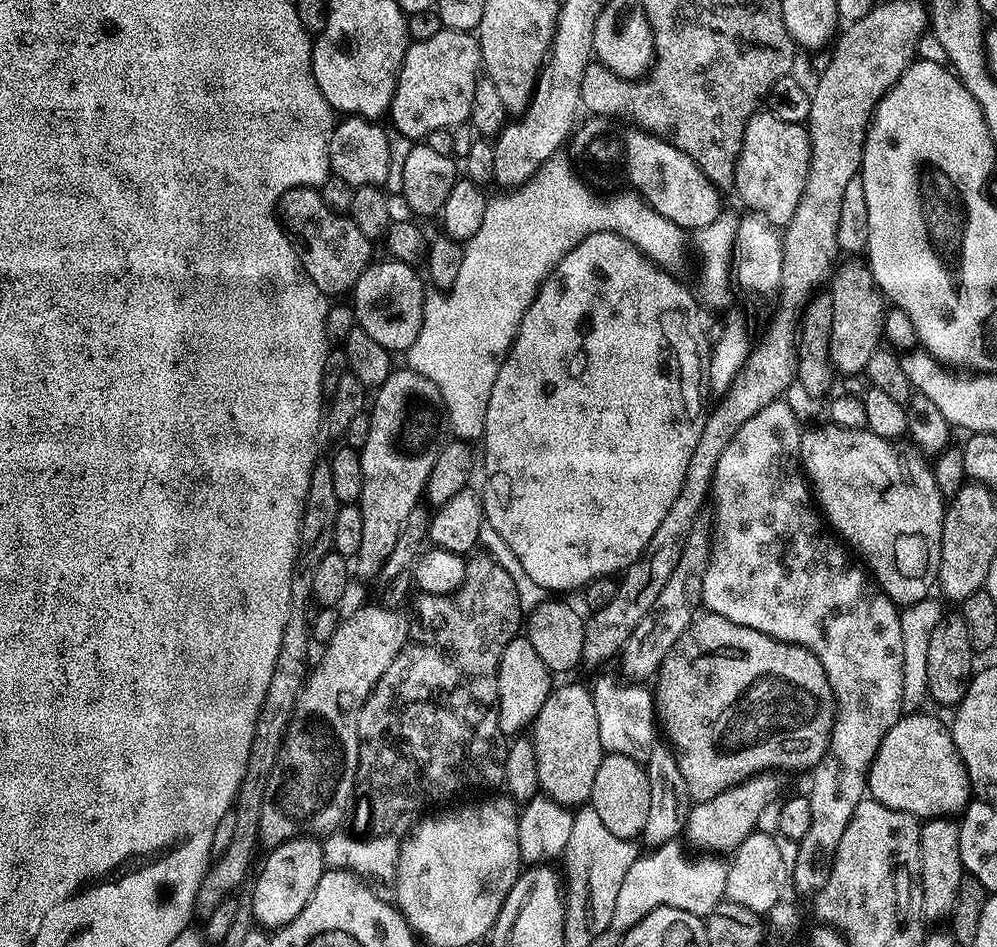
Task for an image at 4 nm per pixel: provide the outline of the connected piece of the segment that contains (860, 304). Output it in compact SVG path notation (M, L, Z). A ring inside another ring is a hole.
M852 258L849 264L841 263L833 271L830 277L830 291L834 302L834 326L830 330L830 358L832 359L833 369L837 373L845 372L852 376L863 373L866 362L870 360L870 354L874 354L876 349L881 347L884 334L884 313L886 311L886 300L879 288L876 286L876 279L872 277L872 270L867 263Z

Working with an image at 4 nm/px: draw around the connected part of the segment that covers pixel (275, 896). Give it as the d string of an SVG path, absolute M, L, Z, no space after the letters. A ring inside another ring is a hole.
M296 836L285 844L275 845L269 852L272 853L265 858L252 888L252 912L260 923L257 925L279 930L298 918L298 914L302 914L302 906L310 902L310 894L314 894L314 886L318 886L318 878L322 878L326 870L324 845L310 836Z

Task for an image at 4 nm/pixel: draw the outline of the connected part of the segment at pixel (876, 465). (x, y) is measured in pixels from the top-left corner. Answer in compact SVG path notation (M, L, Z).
M824 422L821 428L812 428L809 432L807 429L800 433L800 463L811 491L814 493L815 503L818 505L827 527L831 529L857 557L860 555L861 558L865 560L863 563L866 565L871 579L875 581L880 591L885 592L897 606L907 606L919 600L929 599L937 587L938 581L936 575L940 569L940 543L942 542L942 522L944 521L946 497L938 490L938 482L932 473L932 464L925 462L925 459L916 448L912 446L899 448L900 446L899 443L887 440L886 438L878 438L878 434L869 432L867 428L843 428L831 422Z

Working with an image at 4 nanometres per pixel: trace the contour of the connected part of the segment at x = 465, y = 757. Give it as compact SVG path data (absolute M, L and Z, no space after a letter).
M472 554L467 557L464 566L464 581L462 586L458 586L458 590L454 590L448 596L429 596L427 594L420 594L415 597L416 600L416 620L414 616L414 627L410 632L410 639L407 644L405 644L404 649L399 652L394 658L394 662L390 662L390 666L386 666L386 674L382 674L382 678L378 678L378 682L372 688L371 696L364 699L364 705L360 711L360 717L358 718L358 738L360 739L360 765L356 771L356 782L359 791L362 793L364 791L364 796L368 799L368 812L372 815L372 829L371 831L377 836L389 836L391 834L399 833L399 828L403 826L407 820L415 821L417 817L421 815L425 810L423 808L428 808L431 804L440 804L443 800L452 800L455 798L459 792L480 792L483 788L500 788L504 783L504 767L506 766L506 754L508 753L509 741L506 739L504 732L500 729L500 723L498 722L498 666L500 665L500 659L502 658L502 650L506 650L506 646L509 642L514 639L517 635L516 632L521 631L522 628L522 611L518 602L518 590L515 589L514 580L510 578L510 574L506 572L495 561L495 558L487 555L481 554L481 556L476 556L477 554Z

